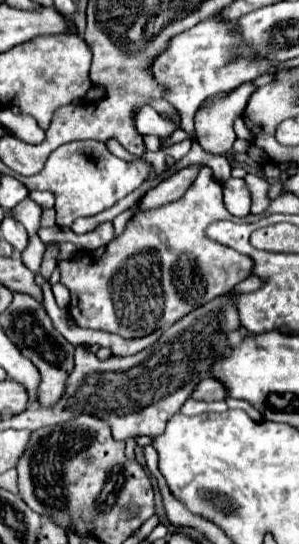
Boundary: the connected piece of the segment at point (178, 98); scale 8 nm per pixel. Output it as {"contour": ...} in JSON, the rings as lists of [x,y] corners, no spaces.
{"contour":[[[205,19],[201,21],[199,25],[195,25],[193,29],[189,31],[183,31],[179,33],[177,37],[173,37],[167,45],[165,51],[161,51],[157,57],[153,57],[149,69],[153,71],[153,77],[155,81],[161,85],[163,89],[163,99],[169,101],[179,113],[181,113],[181,129],[185,129],[189,133],[192,140],[192,147],[187,155],[181,160],[176,161],[171,169],[168,169],[158,177],[151,181],[145,181],[138,189],[129,194],[129,197],[125,197],[123,201],[119,201],[113,209],[107,209],[105,213],[99,213],[97,217],[85,217],[85,219],[77,219],[73,221],[71,229],[75,233],[87,233],[91,229],[95,229],[99,223],[103,221],[113,221],[121,211],[125,211],[135,199],[140,199],[149,190],[156,187],[159,183],[168,179],[177,171],[192,165],[203,164],[212,169],[214,177],[224,183],[231,175],[231,166],[229,161],[222,155],[213,155],[203,151],[199,145],[194,128],[193,117],[195,117],[195,111],[199,109],[199,105],[207,99],[207,95],[213,95],[213,93],[219,93],[219,91],[231,91],[235,87],[239,87],[243,81],[251,81],[259,75],[263,75],[269,65],[261,59],[253,59],[249,57],[249,53],[245,51],[245,45],[241,41],[239,35],[235,35],[233,31],[233,25],[231,23],[225,23],[225,21],[217,21],[217,19]]]}

